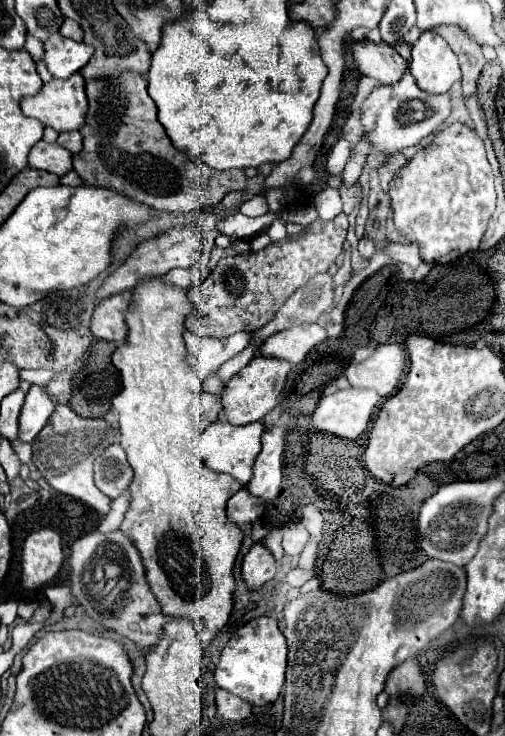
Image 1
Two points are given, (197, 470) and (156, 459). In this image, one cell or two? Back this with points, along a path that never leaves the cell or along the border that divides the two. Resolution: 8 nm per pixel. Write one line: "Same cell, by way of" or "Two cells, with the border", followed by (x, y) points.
Same cell, by way of (194, 469)

